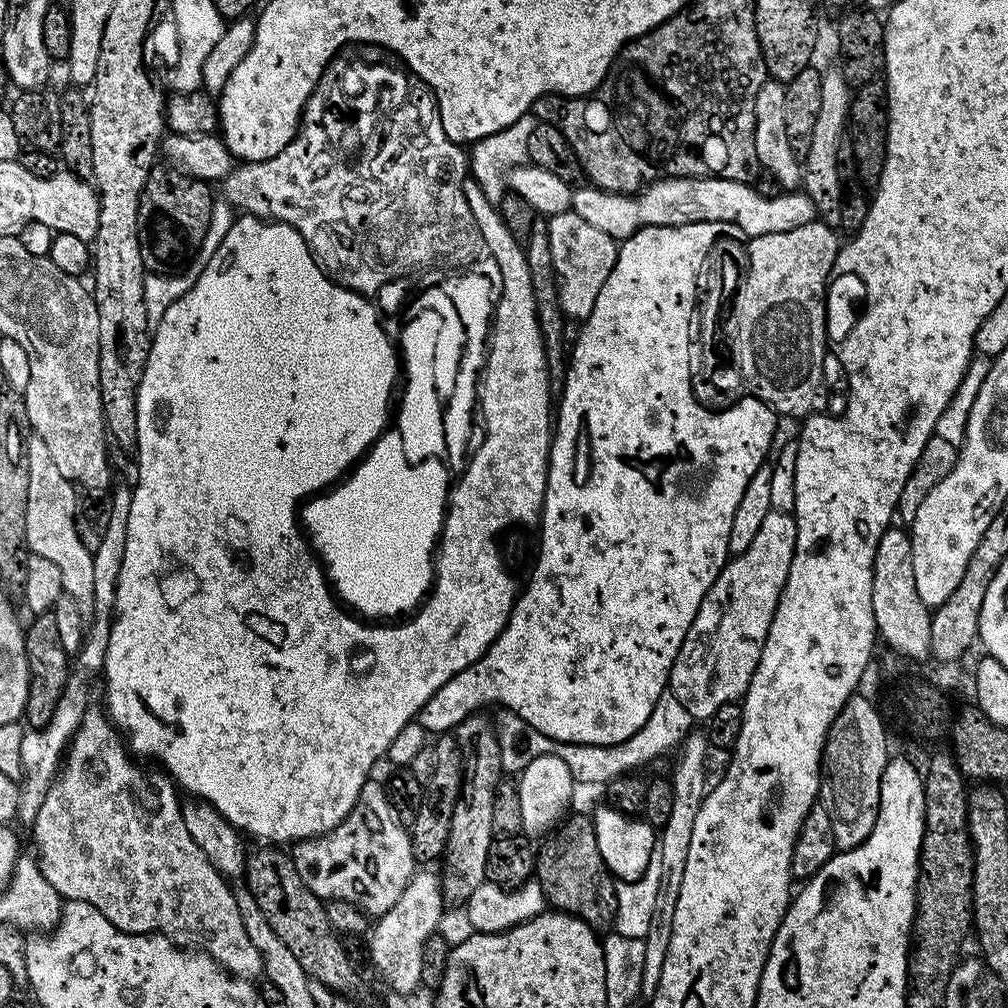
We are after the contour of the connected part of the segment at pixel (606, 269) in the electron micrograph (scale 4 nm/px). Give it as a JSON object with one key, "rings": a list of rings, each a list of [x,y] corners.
{"rings":[[[571,210],[549,215],[547,222],[560,309],[567,319],[583,322],[594,310],[594,302],[598,302],[598,294],[606,278],[610,278],[610,270],[614,270],[618,242],[603,230],[590,226],[586,218],[578,218],[578,214]]]}

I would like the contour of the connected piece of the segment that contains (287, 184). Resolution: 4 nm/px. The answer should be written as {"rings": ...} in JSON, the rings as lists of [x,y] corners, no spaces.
{"rings":[[[348,46],[328,61],[328,67],[325,68],[324,73],[320,75],[320,81],[316,83],[316,89],[313,90],[310,94],[310,98],[306,102],[304,113],[300,116],[300,126],[296,130],[294,139],[274,158],[244,162],[239,166],[233,167],[232,173],[222,182],[222,188],[224,188],[222,196],[233,209],[240,208],[236,210],[239,210],[241,213],[249,216],[259,216],[261,220],[267,220],[269,222],[288,224],[290,227],[296,228],[298,234],[310,234],[310,242],[312,242],[312,244],[308,247],[308,250],[311,253],[313,253],[318,246],[328,246],[328,244],[332,244],[332,242],[336,242],[338,246],[342,246],[344,242],[362,242],[362,238],[364,238],[364,242],[370,242],[370,260],[374,262],[374,274],[382,274],[382,272],[384,272],[384,274],[388,274],[390,279],[394,280],[399,277],[401,272],[408,272],[411,268],[420,268],[420,265],[460,264],[463,260],[467,260],[473,256],[473,254],[476,254],[476,244],[480,244],[480,230],[478,228],[478,222],[472,213],[472,207],[466,202],[466,194],[464,193],[464,182],[470,172],[470,160],[467,155],[459,156],[459,154],[456,153],[459,152],[457,148],[458,145],[456,145],[453,140],[446,138],[446,130],[442,130],[442,118],[440,117],[438,106],[436,105],[436,97],[432,95],[428,85],[425,84],[423,80],[419,80],[417,76],[413,76],[399,59],[393,58],[385,49],[379,46]]]}

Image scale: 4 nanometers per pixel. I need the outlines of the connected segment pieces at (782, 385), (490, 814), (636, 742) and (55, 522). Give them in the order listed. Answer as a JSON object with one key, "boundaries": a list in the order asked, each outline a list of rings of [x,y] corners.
{"boundaries":[[[[813,222],[798,230],[771,232],[749,239],[750,270],[745,272],[742,288],[736,292],[734,310],[728,312],[726,336],[732,347],[737,373],[742,374],[743,387],[758,394],[777,417],[813,415],[820,383],[824,380],[824,348],[829,347],[828,277],[842,247],[841,237],[833,225]]],[[[484,714],[468,716],[454,734],[464,751],[464,775],[460,782],[460,801],[454,806],[450,822],[450,838],[442,857],[442,887],[444,899],[449,905],[467,905],[470,894],[486,881],[486,854],[494,839],[494,794],[505,775],[503,756],[506,753],[499,744],[495,723]]],[[[667,688],[659,696],[654,710],[651,711],[650,718],[646,720],[646,725],[642,726],[642,730],[638,730],[637,734],[632,734],[626,742],[611,744],[606,747],[600,747],[597,744],[562,744],[558,742],[553,745],[552,750],[553,753],[566,762],[566,766],[570,769],[571,777],[577,785],[600,784],[602,786],[615,776],[625,775],[631,770],[638,770],[640,769],[638,767],[660,757],[662,754],[668,751],[671,753],[693,729],[693,726],[694,721],[689,711],[678,702],[678,698],[674,697],[671,689]]],[[[34,434],[28,437],[30,454],[30,498],[26,498],[26,542],[29,553],[33,556],[47,558],[58,566],[62,574],[64,595],[74,598],[78,614],[91,618],[94,614],[94,558],[92,552],[82,546],[76,529],[77,489],[72,481],[62,478],[46,442]]]]}

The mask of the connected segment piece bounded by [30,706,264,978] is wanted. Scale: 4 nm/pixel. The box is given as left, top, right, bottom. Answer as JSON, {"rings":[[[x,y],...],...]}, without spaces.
{"rings":[[[96,706],[89,707],[88,713],[82,718],[78,730],[73,734],[71,742],[68,744],[68,751],[64,754],[62,767],[56,777],[56,780],[50,786],[42,806],[38,810],[36,819],[31,821],[32,836],[36,839],[35,855],[38,857],[40,872],[52,886],[54,890],[65,901],[81,900],[90,906],[94,906],[108,919],[118,930],[131,932],[134,936],[145,934],[177,934],[181,932],[189,945],[195,946],[199,951],[208,953],[217,964],[226,972],[241,978],[256,978],[264,971],[264,959],[260,957],[258,946],[250,942],[250,934],[246,934],[248,924],[242,913],[242,906],[236,900],[236,893],[230,887],[229,881],[221,876],[220,871],[202,854],[202,849],[194,838],[190,838],[190,830],[186,830],[186,822],[182,822],[182,800],[176,797],[178,788],[167,775],[152,776],[147,780],[140,773],[140,768],[131,760],[129,749],[122,739],[121,733],[115,724],[103,711],[100,712]]]}

